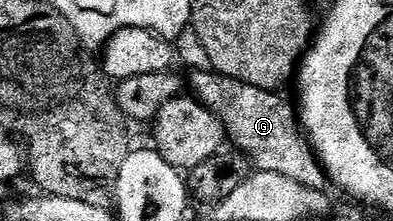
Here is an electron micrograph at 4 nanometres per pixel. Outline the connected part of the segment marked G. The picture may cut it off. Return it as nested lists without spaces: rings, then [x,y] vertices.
[[[205,68],[206,70],[198,70],[190,78],[190,86],[192,89],[193,97],[197,98],[201,102],[204,108],[208,108],[208,112],[212,112],[217,116],[218,119],[222,121],[222,129],[224,131],[225,137],[228,139],[235,151],[239,154],[245,154],[247,158],[250,159],[251,167],[257,168],[261,172],[276,172],[280,176],[288,176],[292,180],[296,180],[301,186],[307,186],[310,190],[318,192],[323,188],[322,185],[327,185],[328,179],[325,170],[322,168],[322,163],[318,161],[313,150],[310,149],[309,141],[304,137],[303,131],[300,129],[300,118],[296,113],[295,107],[292,105],[290,107],[290,102],[286,98],[281,98],[283,95],[281,93],[275,92],[273,90],[265,90],[264,88],[256,88],[252,84],[244,84],[244,80],[232,80],[228,76],[223,74],[215,74],[213,69]]]

